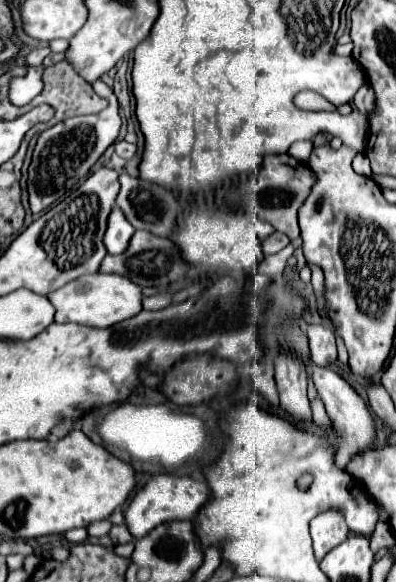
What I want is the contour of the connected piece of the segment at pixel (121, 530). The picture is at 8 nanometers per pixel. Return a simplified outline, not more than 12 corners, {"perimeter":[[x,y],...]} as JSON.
{"perimeter":[[115,525],[109,537],[115,545],[135,543],[129,535],[127,525]]}

